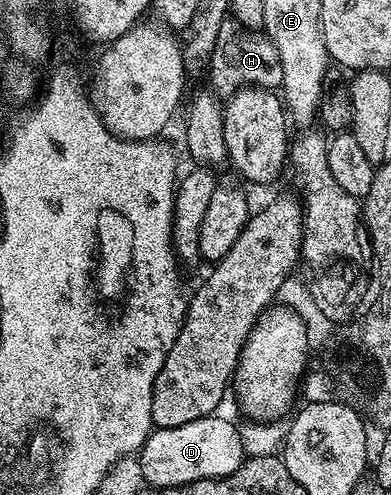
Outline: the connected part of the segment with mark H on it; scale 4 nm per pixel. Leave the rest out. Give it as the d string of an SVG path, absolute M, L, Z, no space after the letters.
M234 17L224 19L217 35L216 47L209 58L210 65L211 84L209 87L219 97L236 95L242 87L279 89L282 85L282 69L278 51L270 36L243 26Z

